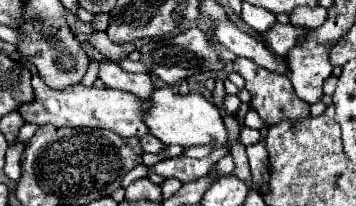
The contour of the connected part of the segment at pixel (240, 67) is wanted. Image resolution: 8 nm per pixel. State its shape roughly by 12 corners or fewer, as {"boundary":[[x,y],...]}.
{"boundary":[[238,59],[252,109],[268,123],[310,115],[288,77]]}

